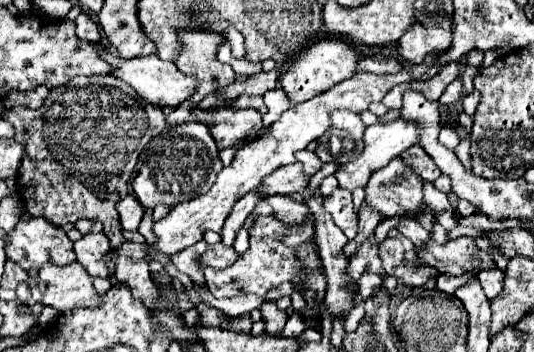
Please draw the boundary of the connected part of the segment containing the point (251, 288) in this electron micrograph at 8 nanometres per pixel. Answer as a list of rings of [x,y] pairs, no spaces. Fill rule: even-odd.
[[[273,216],[267,218],[255,218],[251,226],[251,238],[249,238],[249,250],[237,258],[237,262],[225,270],[211,270],[207,266],[201,266],[205,272],[205,284],[209,292],[215,298],[229,298],[235,296],[237,292],[247,292],[247,294],[257,294],[265,296],[271,288],[279,286],[281,282],[289,282],[291,278],[305,278],[303,264],[295,258],[293,250],[287,248],[281,238],[283,238],[285,226],[277,222]]]

